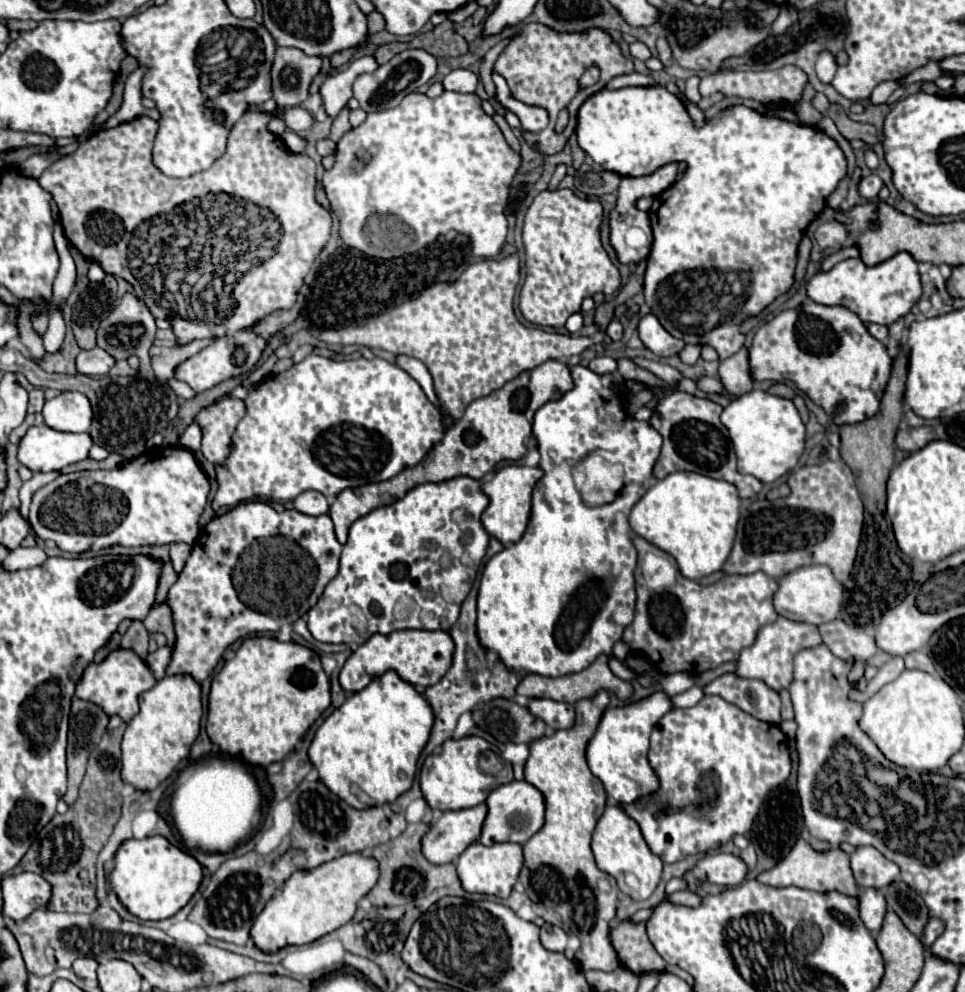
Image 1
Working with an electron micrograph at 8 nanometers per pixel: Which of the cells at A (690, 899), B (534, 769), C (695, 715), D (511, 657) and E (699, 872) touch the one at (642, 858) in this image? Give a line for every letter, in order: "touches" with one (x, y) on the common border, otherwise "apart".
A: apart
B: touches (591, 841)
C: touches (642, 833)
D: apart
E: apart

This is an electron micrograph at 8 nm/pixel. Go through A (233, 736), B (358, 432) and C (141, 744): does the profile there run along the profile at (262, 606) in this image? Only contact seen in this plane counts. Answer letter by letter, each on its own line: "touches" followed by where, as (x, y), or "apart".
A: touches (251, 634)
B: touches (247, 500)
C: touches (185, 673)

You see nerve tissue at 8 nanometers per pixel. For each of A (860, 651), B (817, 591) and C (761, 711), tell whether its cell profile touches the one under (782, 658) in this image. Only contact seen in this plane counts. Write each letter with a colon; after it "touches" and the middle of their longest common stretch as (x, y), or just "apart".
A: touches (820, 634)
B: touches (798, 621)
C: touches (757, 679)

